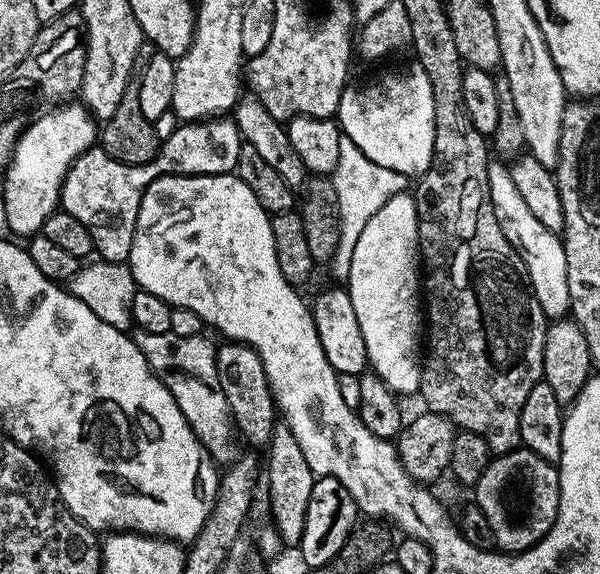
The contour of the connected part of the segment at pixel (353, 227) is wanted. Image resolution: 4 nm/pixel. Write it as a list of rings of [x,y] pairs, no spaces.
[[[342,137],[339,140],[339,164],[331,175],[335,188],[335,196],[339,196],[339,220],[341,221],[341,237],[352,240],[363,236],[363,228],[367,228],[367,220],[391,200],[391,196],[404,194],[407,190],[407,179],[399,172],[391,172],[391,168],[379,168],[375,160],[367,160],[351,140]]]

